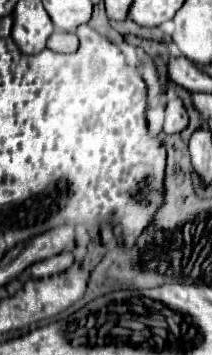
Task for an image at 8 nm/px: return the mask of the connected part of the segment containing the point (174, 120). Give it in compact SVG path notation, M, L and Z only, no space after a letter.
M172 98L166 104L166 120L164 120L164 134L182 132L188 124L188 112L180 98Z

